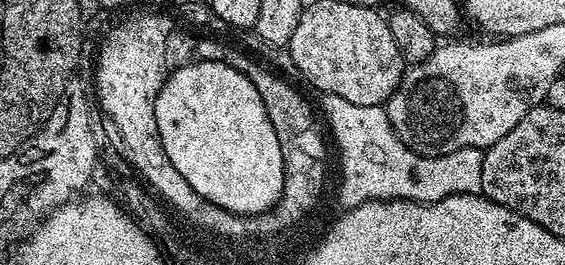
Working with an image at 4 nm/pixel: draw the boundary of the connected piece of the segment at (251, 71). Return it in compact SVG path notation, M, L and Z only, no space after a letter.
M238 49L235 54L230 54L226 63L244 72L244 76L248 76L252 84L256 84L256 92L260 92L260 100L264 100L268 120L272 120L272 128L276 128L276 140L280 140L280 152L284 156L284 168L286 169L282 191L290 194L290 198L286 198L286 206L302 206L306 198L321 199L324 194L322 189L326 186L327 139L316 117L315 107L314 110L310 107L309 100L292 83L285 82L280 75L273 74L268 67L261 66L256 59L249 58L241 49Z

